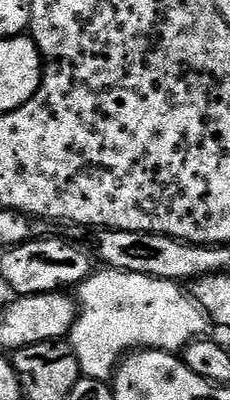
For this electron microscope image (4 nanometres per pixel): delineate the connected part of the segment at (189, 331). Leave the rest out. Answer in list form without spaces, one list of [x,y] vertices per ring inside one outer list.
[[[98,269],[76,287],[79,303],[77,319],[67,335],[86,378],[100,382],[112,379],[117,363],[126,352],[135,350],[184,351],[186,346],[210,333],[211,323],[205,311],[185,294],[180,285],[135,272]]]

